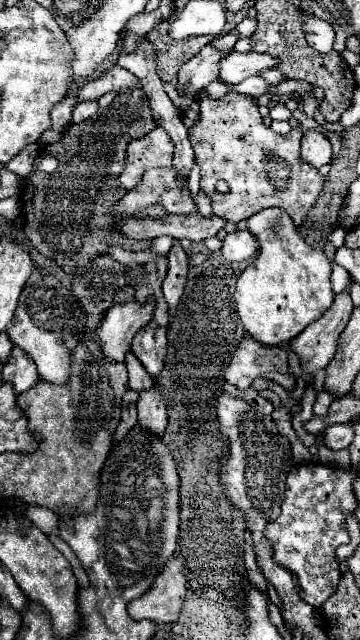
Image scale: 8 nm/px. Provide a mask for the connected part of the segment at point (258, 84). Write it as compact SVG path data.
M248 77L246 81L238 83L238 85L228 85L230 91L236 91L236 93L246 93L246 95L264 95L266 89L268 89L268 83L262 79L262 77Z

